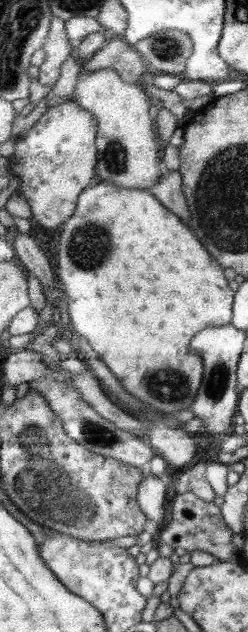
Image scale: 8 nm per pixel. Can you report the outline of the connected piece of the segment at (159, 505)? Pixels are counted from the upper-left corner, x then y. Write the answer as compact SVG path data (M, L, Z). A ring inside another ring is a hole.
M145 469L144 480L140 482L137 492L140 510L144 512L148 519L158 522L160 526L163 525L163 522L166 522L164 517L164 514L166 514L164 509L164 502L166 502L165 485L159 477Z

